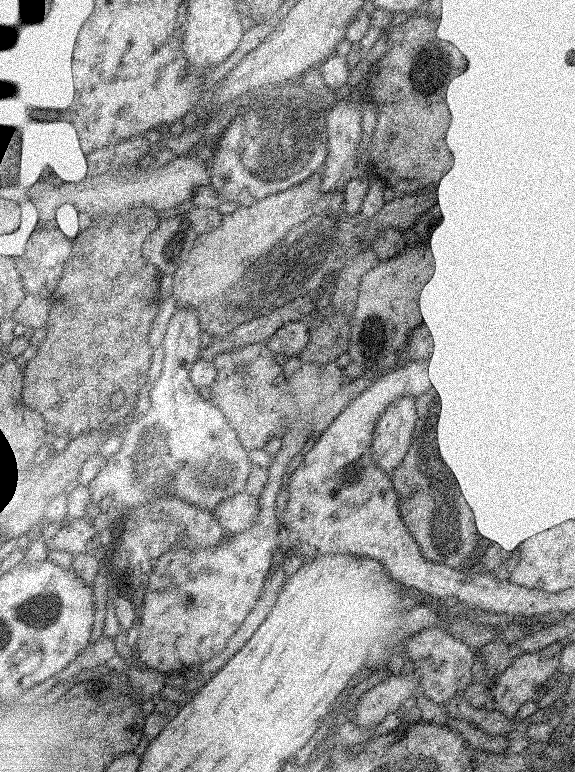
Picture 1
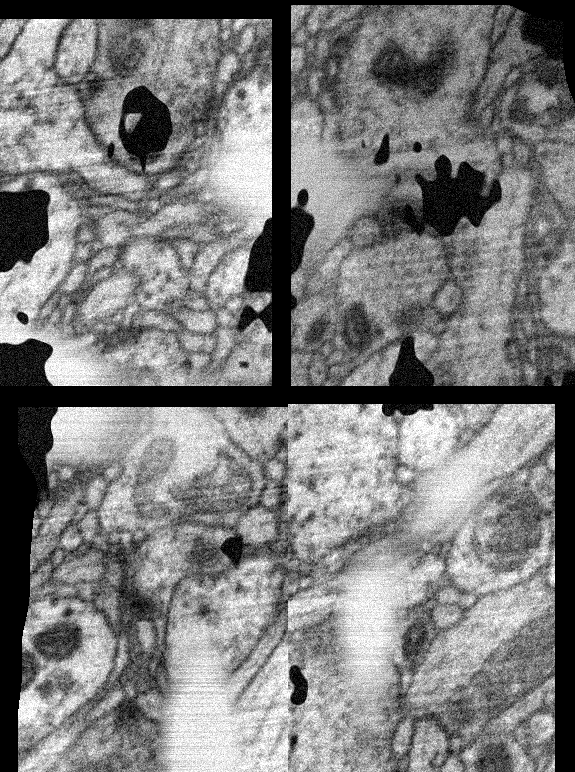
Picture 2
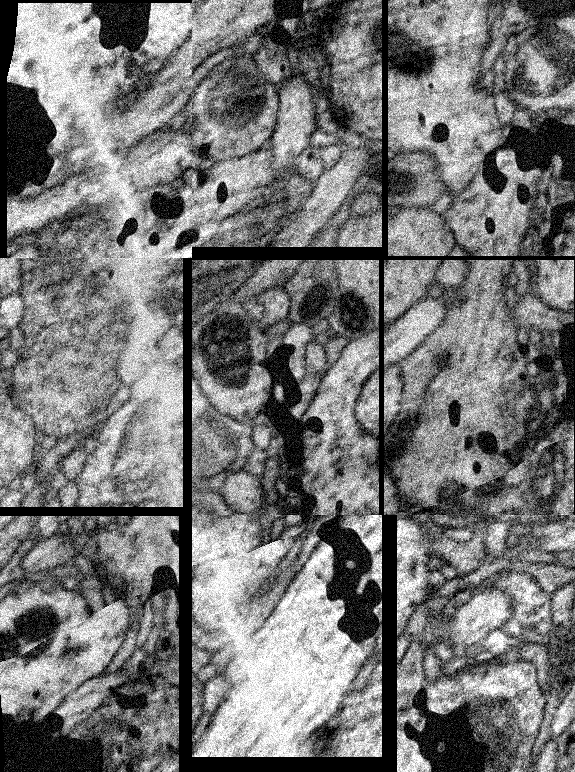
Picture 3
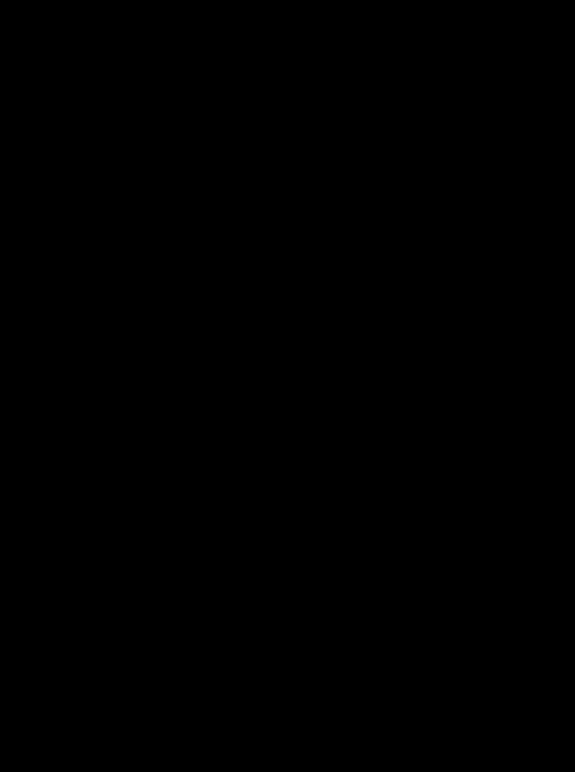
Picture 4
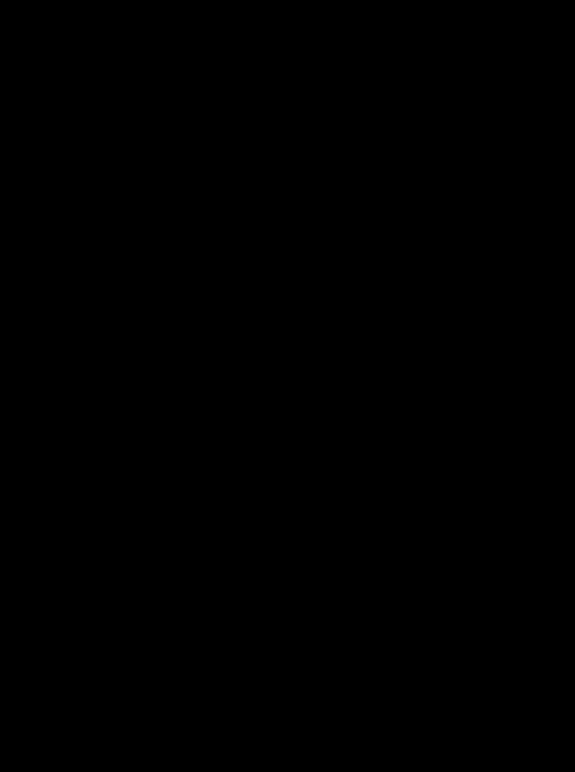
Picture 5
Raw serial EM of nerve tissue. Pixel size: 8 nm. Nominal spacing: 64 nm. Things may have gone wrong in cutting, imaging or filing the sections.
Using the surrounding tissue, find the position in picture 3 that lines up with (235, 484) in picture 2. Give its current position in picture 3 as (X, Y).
(215, 447)

